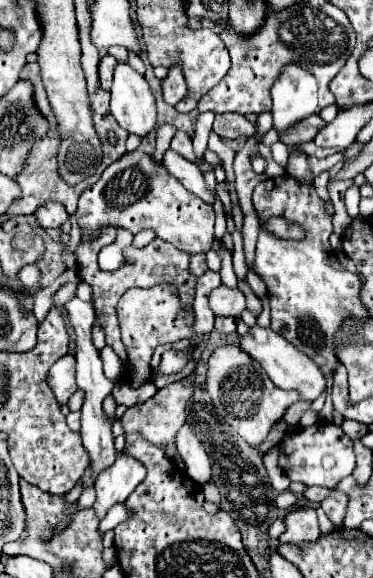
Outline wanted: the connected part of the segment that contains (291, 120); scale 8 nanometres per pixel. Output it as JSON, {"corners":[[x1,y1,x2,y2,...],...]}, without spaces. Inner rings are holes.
{"corners":[[289,64,271,88,273,128,283,134,317,112,317,80,311,72]]}

